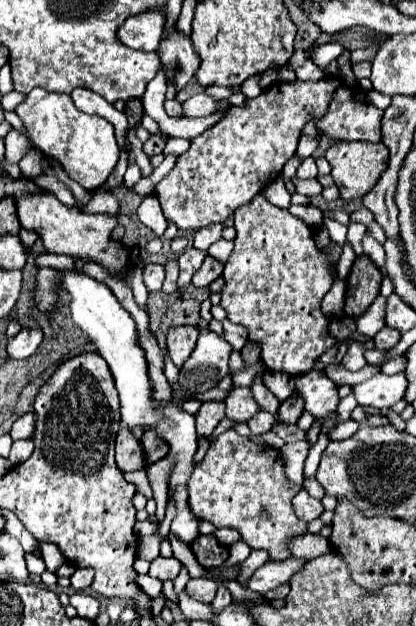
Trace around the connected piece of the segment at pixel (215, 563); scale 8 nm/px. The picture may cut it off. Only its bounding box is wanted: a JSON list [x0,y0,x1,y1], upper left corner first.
[192,535,230,567]

